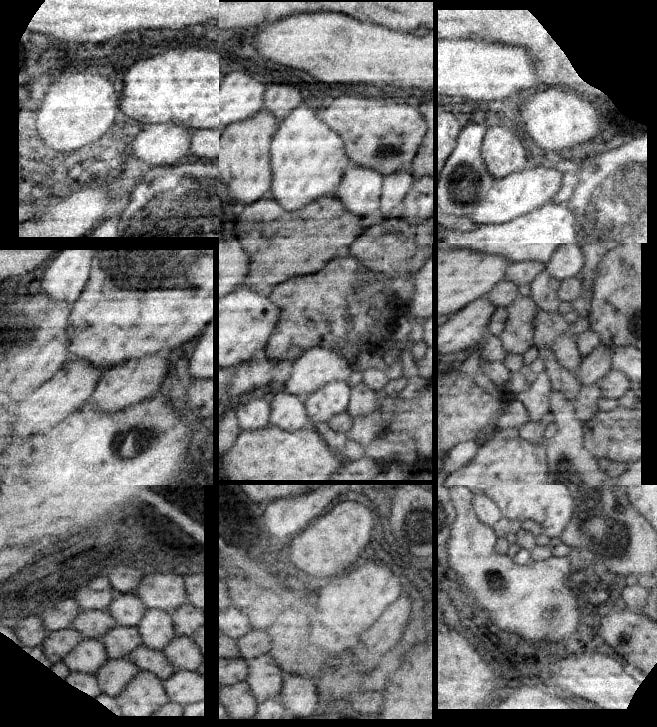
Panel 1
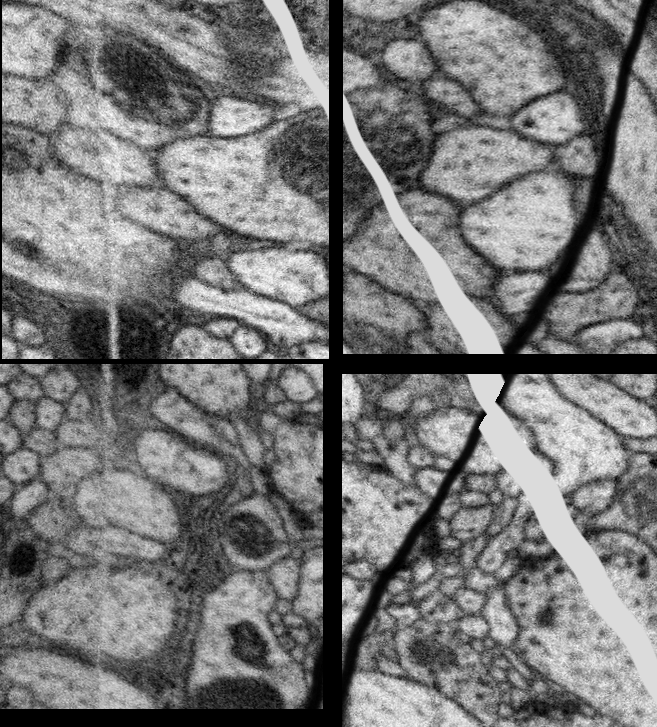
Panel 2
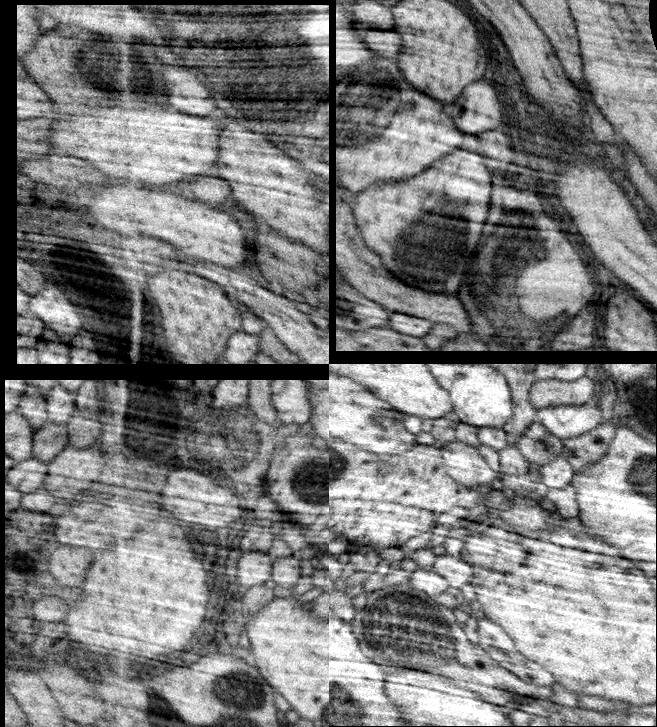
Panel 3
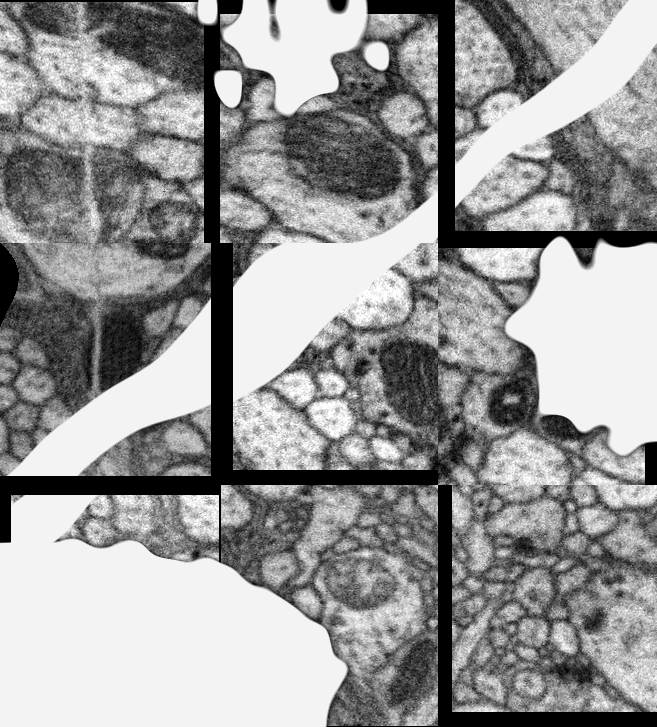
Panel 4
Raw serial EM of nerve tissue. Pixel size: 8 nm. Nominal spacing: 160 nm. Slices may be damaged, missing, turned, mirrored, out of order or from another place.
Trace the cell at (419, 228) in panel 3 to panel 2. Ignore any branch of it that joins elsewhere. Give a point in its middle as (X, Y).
(524, 230)

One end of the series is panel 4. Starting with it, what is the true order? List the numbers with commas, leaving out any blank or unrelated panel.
4, 1, 2, 3

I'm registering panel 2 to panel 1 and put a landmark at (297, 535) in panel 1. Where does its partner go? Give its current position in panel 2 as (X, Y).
(161, 432)

